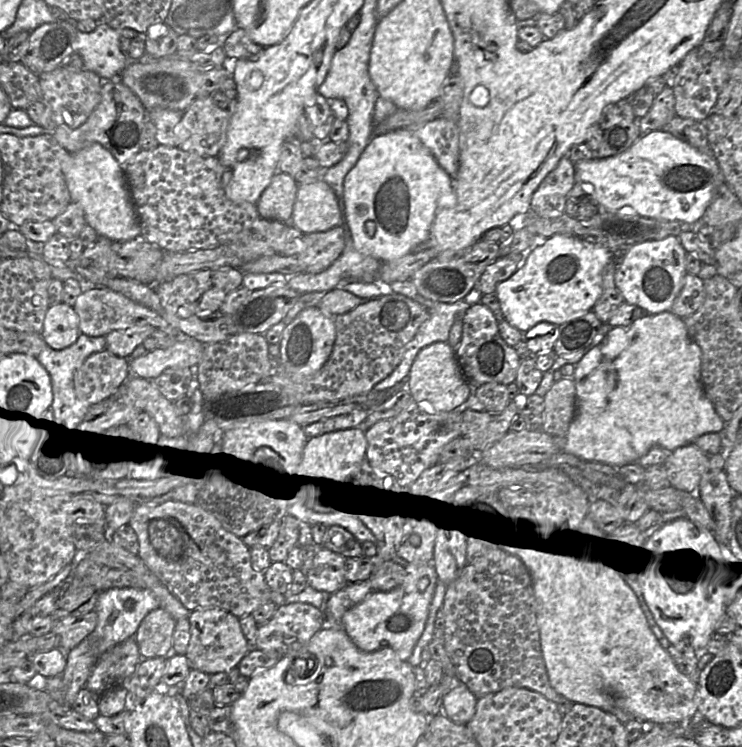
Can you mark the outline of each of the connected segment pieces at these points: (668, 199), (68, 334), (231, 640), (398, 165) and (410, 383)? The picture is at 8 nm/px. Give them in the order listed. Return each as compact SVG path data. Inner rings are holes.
M656 130L656 131L651 131L651 132L648 132L648 133L643 133L633 143L633 145L630 148L628 148L626 151L624 151L624 152L622 152L622 153L620 153L618 155L615 155L615 156L612 156L612 157L608 157L608 158L603 158L603 159L593 158L593 159L590 159L590 160L580 160L580 161L576 162L575 163L575 183L577 183L577 182L579 184L581 184L581 185L589 186L591 188L592 201L594 203L596 203L602 210L605 210L605 211L610 212L610 213L615 213L617 215L639 215L639 216L642 216L642 217L647 217L647 218L652 218L652 219L659 219L659 220L666 220L666 221L679 221L679 222L682 223L682 225L689 225L689 224L692 224L692 223L696 222L703 215L703 213L705 212L707 206L711 202L716 188L721 183L725 183L723 174L722 174L722 172L720 170L720 167L719 167L716 159L714 158L714 156L711 154L711 148L710 148L710 153L704 153L704 152L692 147L688 143L678 139L677 137L673 136L672 134L670 134L668 132L665 132L665 131L662 131L662 130Z
M62 302L49 306L41 331L48 347L55 350L67 348L75 343L79 334L79 317L73 307Z
M220 607L196 609L189 615L191 637L186 657L191 669L209 675L229 671L238 666L249 652L249 643L240 626L240 619Z
M408 129L377 133L372 137L356 165L345 176L343 196L344 221L349 227L355 249L382 263L409 254L420 243L428 240L438 211L456 204L454 180L438 164L430 150ZM360 205L366 206L366 213L363 215L357 211ZM369 220L376 224L373 236L366 232L365 223Z
M435 342L418 353L407 377L407 389L413 400L430 414L460 407L474 390L458 364L455 350L448 342Z

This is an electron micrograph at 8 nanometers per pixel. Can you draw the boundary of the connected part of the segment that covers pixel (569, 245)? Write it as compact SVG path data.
M556 234L547 238L541 246L527 252L520 267L510 278L497 284L495 294L505 320L525 333L542 322L557 327L584 312L593 311L602 295L603 271L612 259L614 256L608 249L576 236Z

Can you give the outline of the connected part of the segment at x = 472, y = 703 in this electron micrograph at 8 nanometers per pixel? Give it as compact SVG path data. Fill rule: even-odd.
M456 682L443 697L440 715L466 725L476 712L477 699L464 683Z

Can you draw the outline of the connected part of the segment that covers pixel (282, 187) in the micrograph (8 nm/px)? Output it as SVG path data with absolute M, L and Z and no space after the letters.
M278 170L257 202L260 217L290 223L297 189L295 178Z

